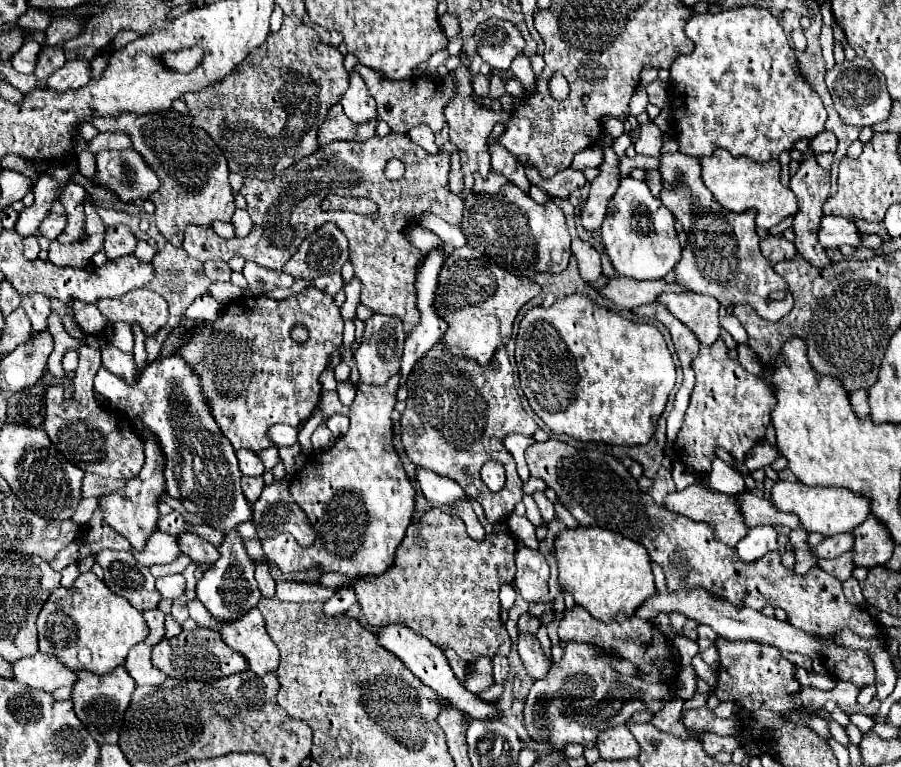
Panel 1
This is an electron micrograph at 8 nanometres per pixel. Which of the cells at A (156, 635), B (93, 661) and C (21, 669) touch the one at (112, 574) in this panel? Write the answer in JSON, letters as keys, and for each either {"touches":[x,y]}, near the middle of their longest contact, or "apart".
{"A":{"touches":[149,608]},"B":{"touches":[121,596]},"C":"apart"}

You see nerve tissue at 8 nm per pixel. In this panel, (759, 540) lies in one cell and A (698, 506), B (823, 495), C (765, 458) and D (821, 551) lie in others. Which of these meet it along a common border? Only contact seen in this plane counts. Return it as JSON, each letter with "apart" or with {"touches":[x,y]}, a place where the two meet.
{"A":{"touches":[743,537]},"B":"apart","C":"apart","D":"apart"}

